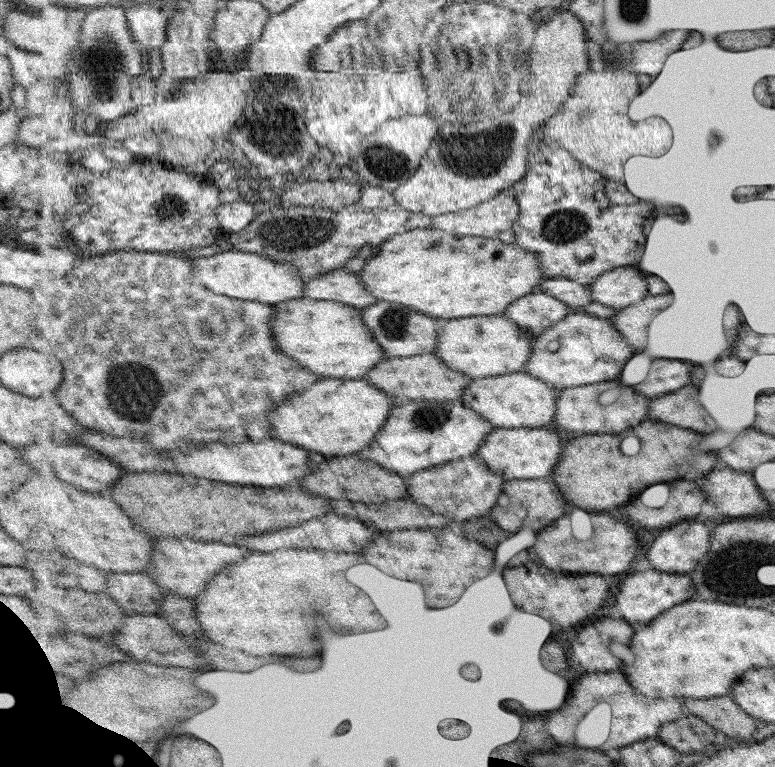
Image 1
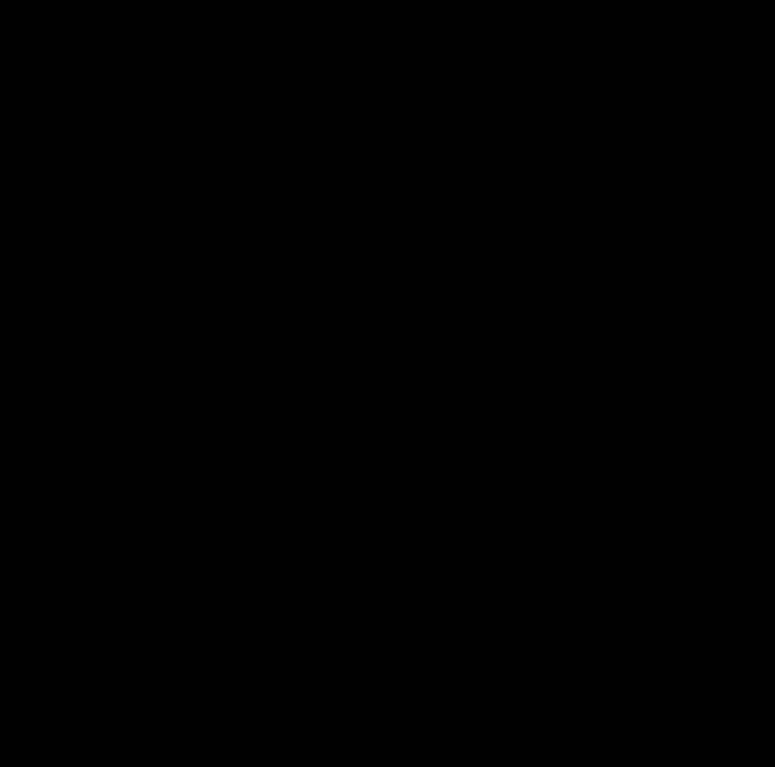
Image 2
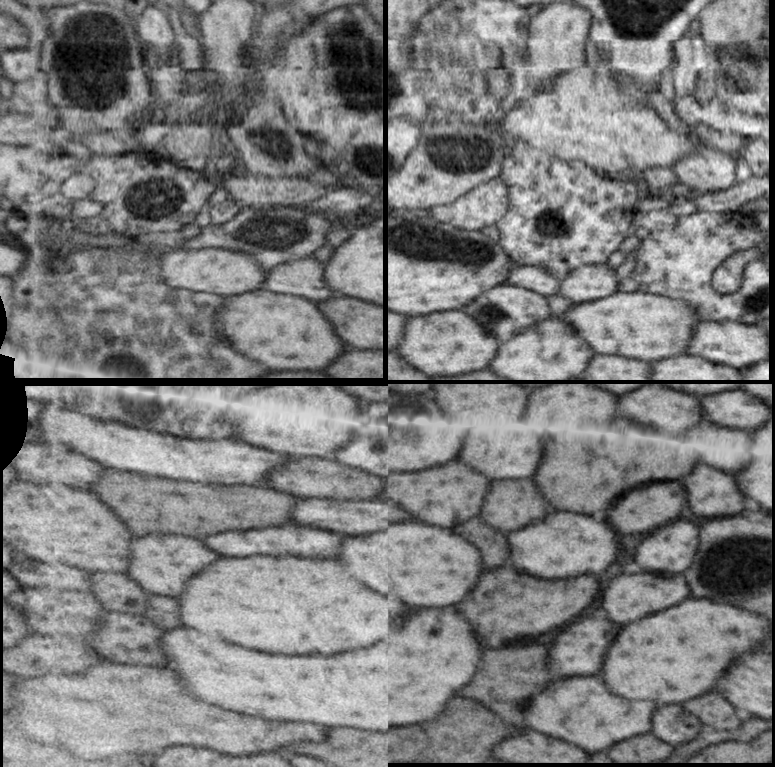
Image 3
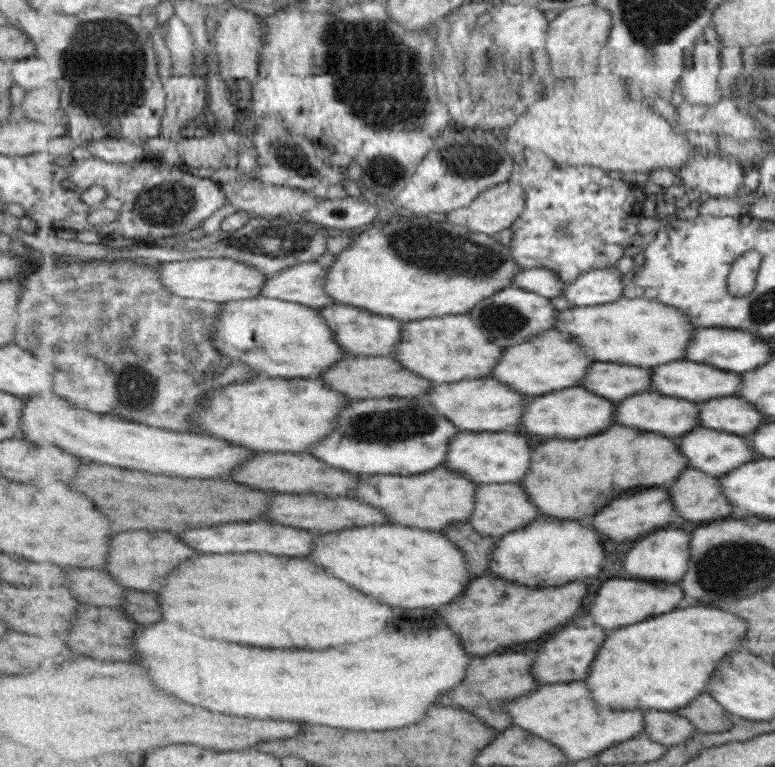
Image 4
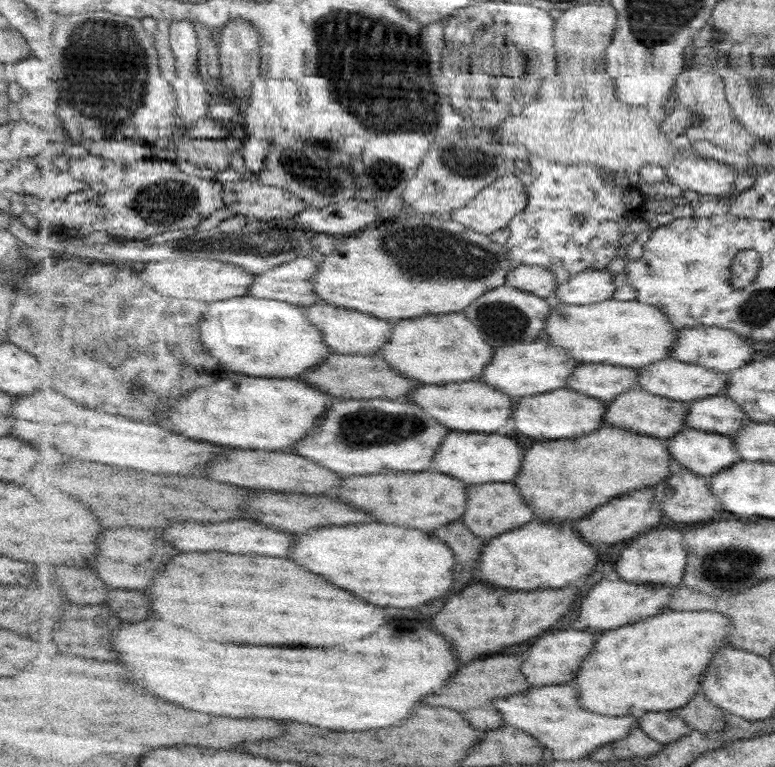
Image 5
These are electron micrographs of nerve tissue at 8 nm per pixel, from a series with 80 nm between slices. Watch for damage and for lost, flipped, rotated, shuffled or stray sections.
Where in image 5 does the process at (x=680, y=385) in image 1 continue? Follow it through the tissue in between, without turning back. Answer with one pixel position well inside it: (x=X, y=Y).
(x=606, y=383)

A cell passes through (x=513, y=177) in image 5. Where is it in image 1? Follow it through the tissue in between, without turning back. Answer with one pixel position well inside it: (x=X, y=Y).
(x=500, y=214)

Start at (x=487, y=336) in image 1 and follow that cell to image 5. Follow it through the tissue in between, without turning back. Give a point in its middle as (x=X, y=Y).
(x=437, y=349)

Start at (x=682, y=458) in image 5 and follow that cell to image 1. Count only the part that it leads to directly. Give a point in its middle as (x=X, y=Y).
(x=741, y=449)

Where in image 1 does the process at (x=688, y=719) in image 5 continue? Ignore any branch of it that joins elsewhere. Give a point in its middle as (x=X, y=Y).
(x=724, y=713)

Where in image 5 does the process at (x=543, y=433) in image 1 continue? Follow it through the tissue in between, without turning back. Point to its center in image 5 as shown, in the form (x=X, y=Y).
(x=477, y=458)

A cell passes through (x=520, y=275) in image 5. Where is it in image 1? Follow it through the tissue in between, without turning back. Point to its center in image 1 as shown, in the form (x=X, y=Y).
(x=577, y=296)

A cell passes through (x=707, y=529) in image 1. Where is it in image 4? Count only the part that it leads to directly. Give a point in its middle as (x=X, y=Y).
(x=666, y=556)

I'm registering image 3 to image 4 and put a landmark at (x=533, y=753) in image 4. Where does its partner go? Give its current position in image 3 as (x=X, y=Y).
(x=536, y=749)

